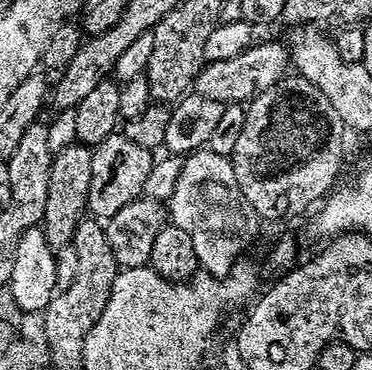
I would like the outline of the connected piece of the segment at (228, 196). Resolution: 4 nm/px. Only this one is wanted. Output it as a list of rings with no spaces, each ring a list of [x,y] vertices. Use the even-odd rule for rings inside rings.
[[[200,150],[192,152],[183,161],[183,169],[180,177],[177,178],[175,193],[169,201],[170,223],[181,226],[185,234],[189,234],[193,242],[193,250],[197,250],[200,269],[208,276],[224,277],[231,273],[232,268],[240,263],[243,251],[255,240],[255,235],[259,232],[261,221],[257,210],[249,206],[249,198],[241,194],[241,190],[235,184],[237,174],[233,170],[228,157],[217,154],[210,150]]]

